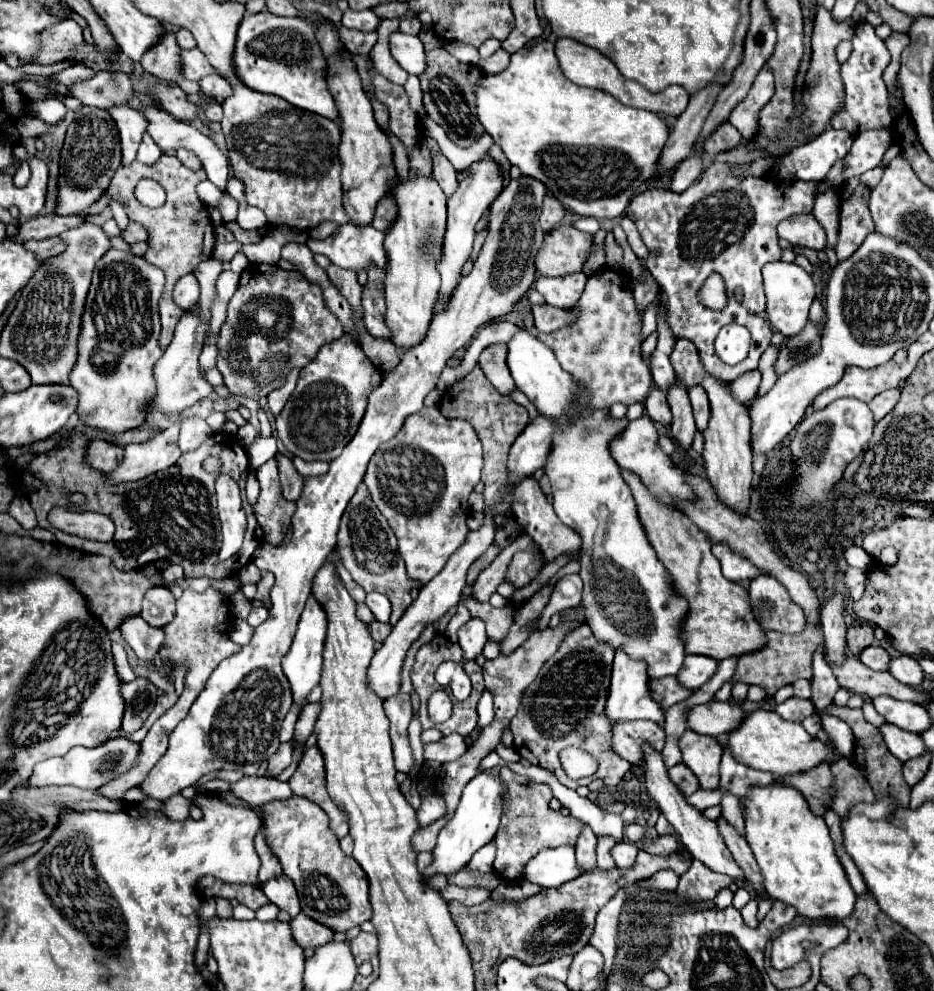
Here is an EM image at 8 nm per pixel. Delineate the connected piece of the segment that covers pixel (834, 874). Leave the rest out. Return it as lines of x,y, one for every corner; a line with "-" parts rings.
773,780
767,786
753,786
741,798
745,836
759,864
765,892
773,900
795,906
805,918
845,918
853,912
855,892
835,854
829,828
823,818
809,810
807,800
787,784

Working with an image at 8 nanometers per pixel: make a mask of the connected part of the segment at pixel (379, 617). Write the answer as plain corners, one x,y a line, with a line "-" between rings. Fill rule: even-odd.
369,592
365,598
365,604
369,606
369,610
373,612
377,622
387,622
391,616
391,604
387,600
387,596
377,594
377,592

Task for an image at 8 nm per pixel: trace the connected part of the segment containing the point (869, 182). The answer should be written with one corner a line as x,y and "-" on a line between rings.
880,164
878,167
865,172
860,177
861,183
870,189
874,188
881,181
885,167
885,165

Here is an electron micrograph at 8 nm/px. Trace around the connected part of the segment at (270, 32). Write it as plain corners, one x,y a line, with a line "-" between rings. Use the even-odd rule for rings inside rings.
271,12
245,14
235,46
235,70
245,86
257,92
275,94
289,104
325,116
333,122
339,120
337,104
327,86
327,58
315,38
315,26
303,18
275,16

